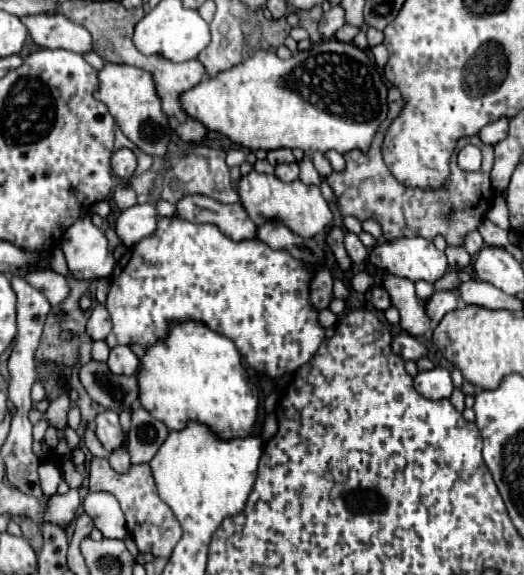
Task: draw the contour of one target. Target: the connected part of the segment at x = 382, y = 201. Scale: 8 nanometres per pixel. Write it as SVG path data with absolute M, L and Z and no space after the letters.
M391 87L391 91L389 91L391 113L389 113L387 121L379 127L379 133L375 135L371 149L367 153L361 153L357 149L347 153L345 171L331 173L327 177L327 183L331 185L331 189L335 191L335 197L337 197L337 209L341 215L353 215L359 221L365 221L365 219L379 221L387 241L393 241L399 237L433 239L435 235L443 235L447 245L463 245L463 237L469 231L477 229L477 225L483 221L483 217L487 215L487 209L491 205L493 189L491 189L489 173L493 167L493 147L485 145L479 137L461 139L457 145L457 151L467 143L477 145L481 149L483 163L481 163L479 171L475 171L475 173L461 171L457 167L457 153L453 153L451 161L449 161L449 165L451 165L449 179L439 189L417 189L417 187L403 185L391 175L391 171L387 169L387 165L383 163L383 157L381 157L383 137L385 137L391 121L401 113L403 105L405 105L403 95L395 87Z

